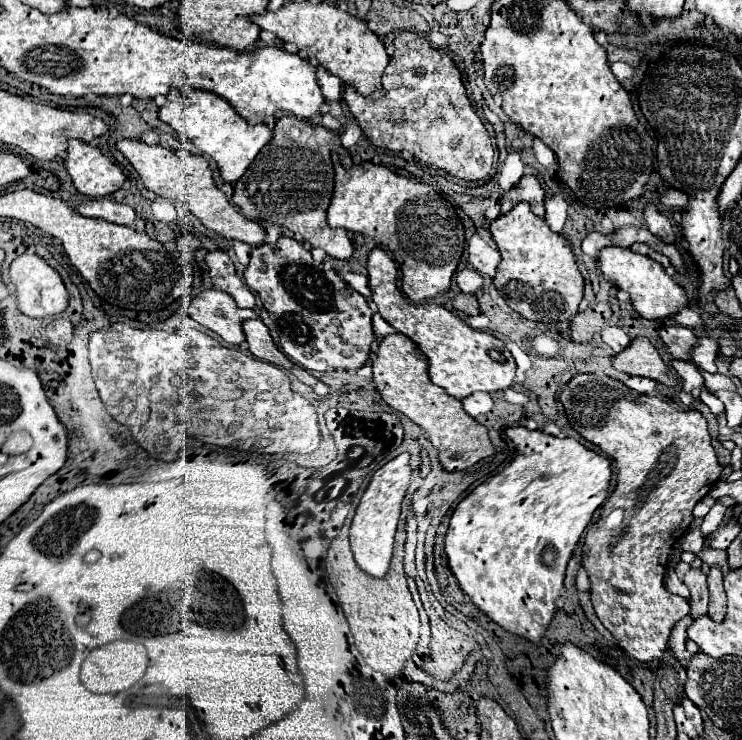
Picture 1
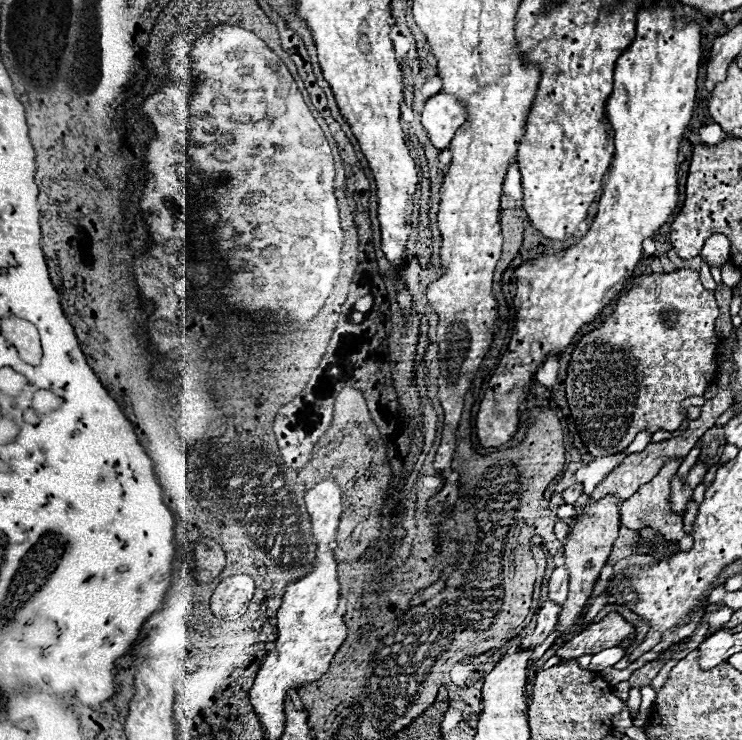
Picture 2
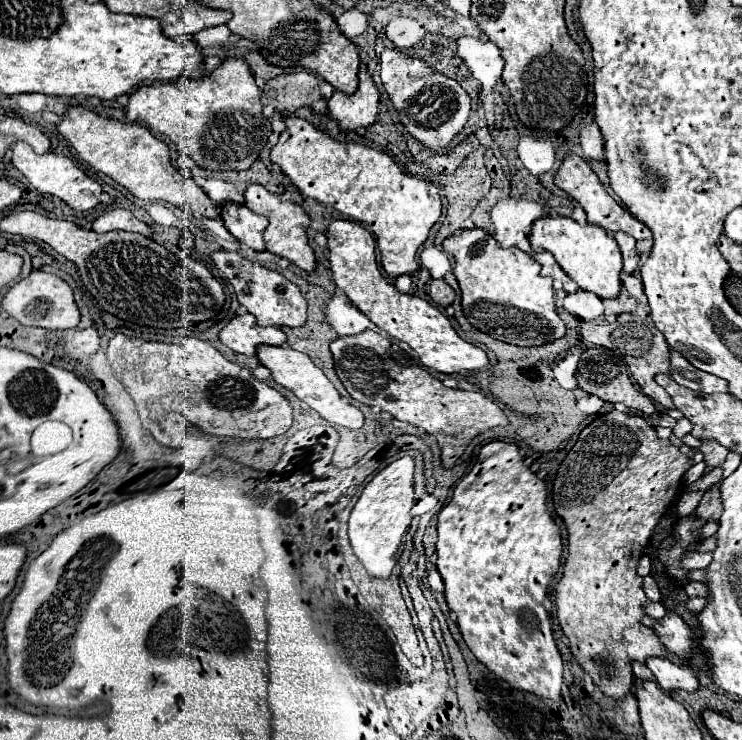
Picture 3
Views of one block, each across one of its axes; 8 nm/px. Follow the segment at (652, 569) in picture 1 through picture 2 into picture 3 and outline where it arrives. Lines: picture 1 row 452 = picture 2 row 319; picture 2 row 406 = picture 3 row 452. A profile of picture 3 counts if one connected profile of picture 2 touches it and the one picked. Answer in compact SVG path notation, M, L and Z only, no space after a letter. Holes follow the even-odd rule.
M612 410L598 416L580 432L578 442L558 468L552 502L568 530L568 558L564 560L562 578L554 590L556 616L562 632L570 640L572 656L582 670L592 676L592 682L604 696L618 700L632 690L632 660L646 662L648 656L670 656L658 636L640 622L646 616L642 604L648 602L648 598L642 590L642 578L636 574L636 566L654 526L682 488L682 476L690 466L692 460L672 446L670 440L660 440L644 418Z

